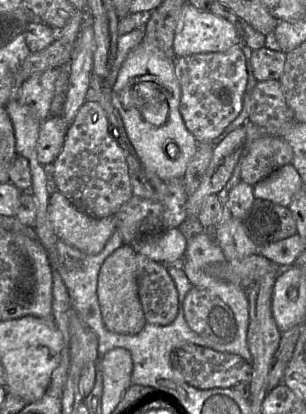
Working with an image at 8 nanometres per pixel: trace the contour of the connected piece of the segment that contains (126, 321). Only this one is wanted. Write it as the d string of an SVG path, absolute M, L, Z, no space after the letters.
M126 244L112 252L100 268L97 284L99 306L105 327L113 333L134 335L147 323L138 297L136 271L136 252Z

